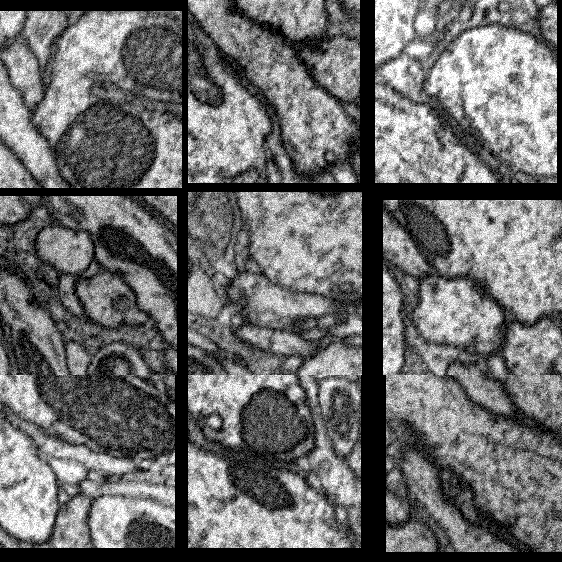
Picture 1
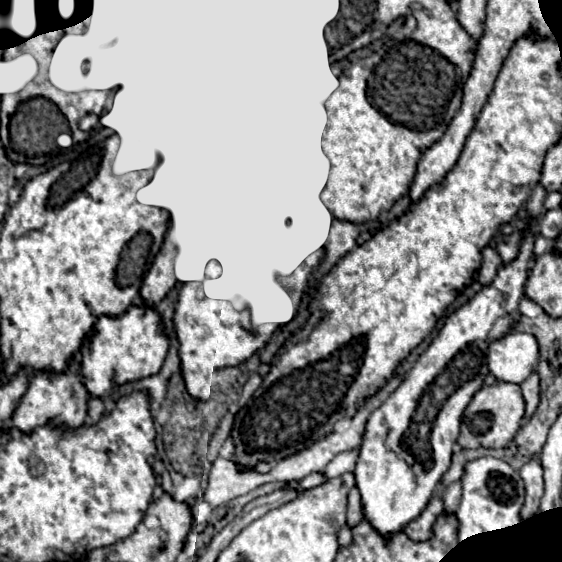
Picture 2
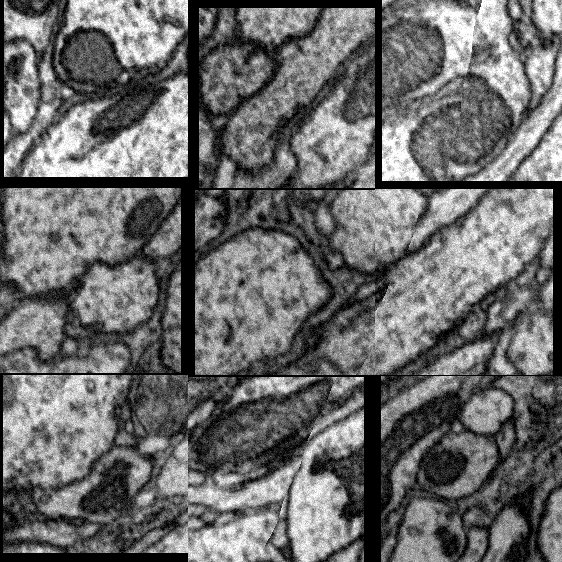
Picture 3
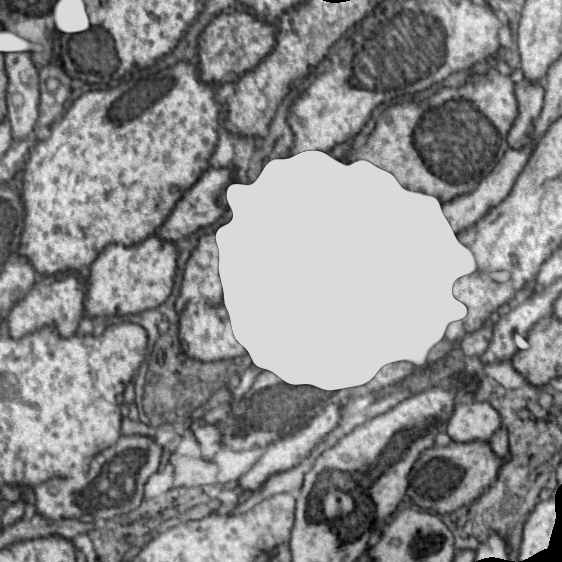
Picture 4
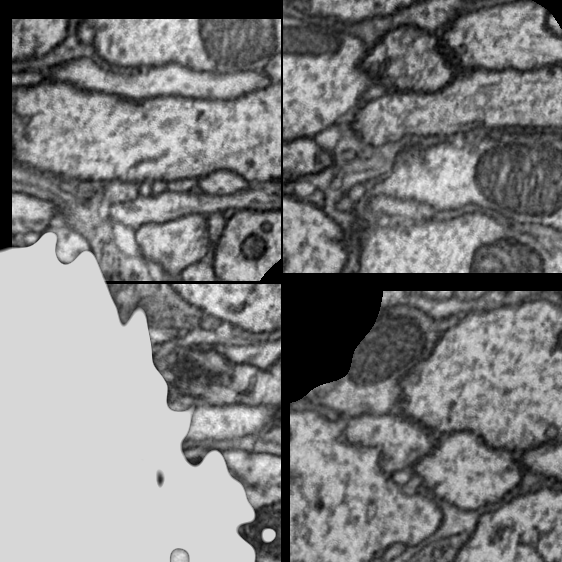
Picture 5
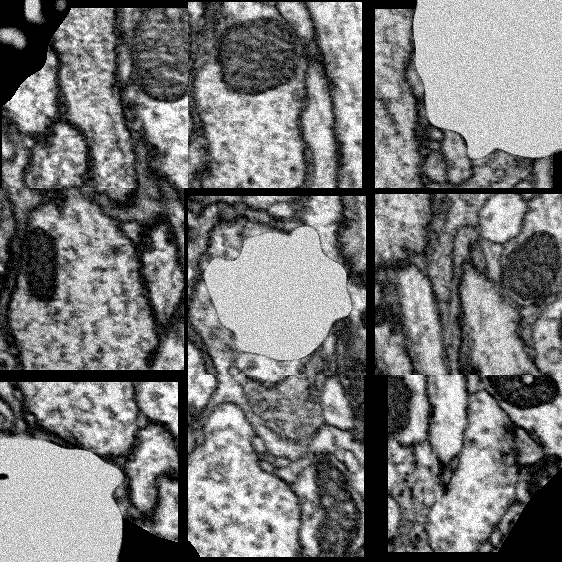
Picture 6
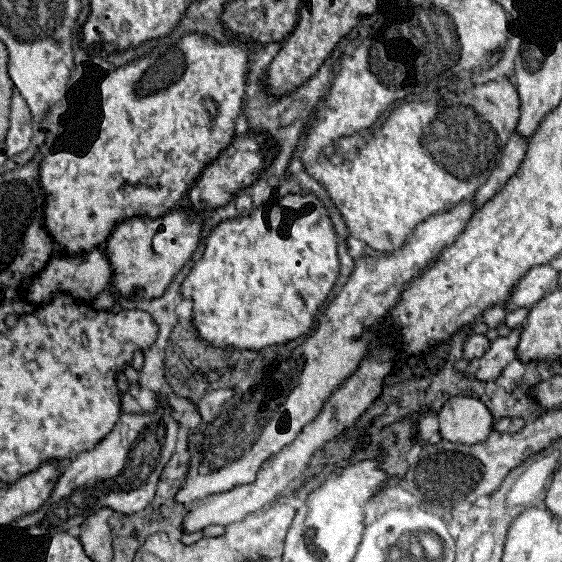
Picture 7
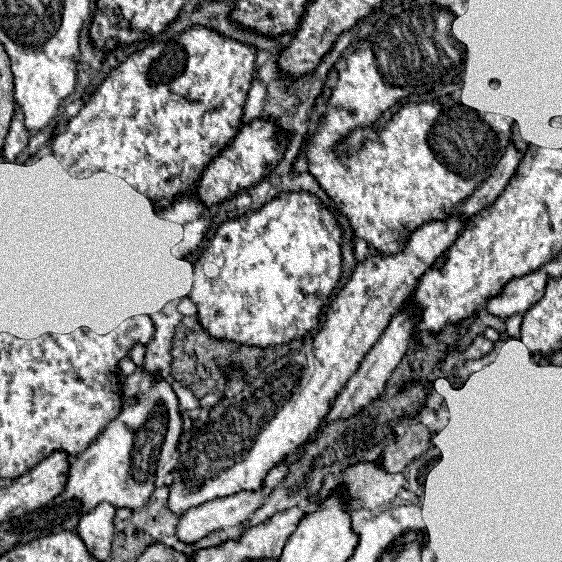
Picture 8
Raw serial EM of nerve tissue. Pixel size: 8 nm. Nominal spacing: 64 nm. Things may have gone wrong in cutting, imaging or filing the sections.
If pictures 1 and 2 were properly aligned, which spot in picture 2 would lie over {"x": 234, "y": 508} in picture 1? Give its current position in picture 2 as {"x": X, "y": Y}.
{"x": 95, "y": 205}

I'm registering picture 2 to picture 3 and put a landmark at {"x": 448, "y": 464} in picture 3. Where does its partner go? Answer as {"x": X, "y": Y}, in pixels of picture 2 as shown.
{"x": 485, "y": 417}

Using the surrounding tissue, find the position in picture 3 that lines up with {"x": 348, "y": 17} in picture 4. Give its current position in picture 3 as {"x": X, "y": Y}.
{"x": 354, "y": 39}

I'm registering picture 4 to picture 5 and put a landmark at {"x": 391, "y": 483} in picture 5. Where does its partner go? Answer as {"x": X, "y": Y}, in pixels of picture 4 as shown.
{"x": 86, "y": 330}

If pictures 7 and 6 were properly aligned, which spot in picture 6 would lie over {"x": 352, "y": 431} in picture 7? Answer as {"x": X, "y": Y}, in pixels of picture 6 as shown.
{"x": 444, "y": 316}

